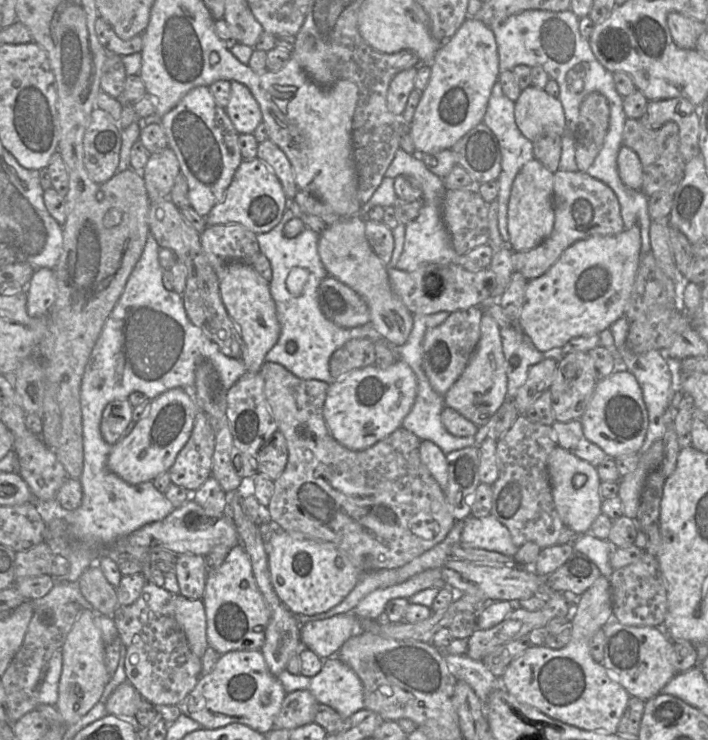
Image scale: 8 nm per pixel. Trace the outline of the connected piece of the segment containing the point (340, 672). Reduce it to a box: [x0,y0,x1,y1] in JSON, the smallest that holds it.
[277,655,365,720]

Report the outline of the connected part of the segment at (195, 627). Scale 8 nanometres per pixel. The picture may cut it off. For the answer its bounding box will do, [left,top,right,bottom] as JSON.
[174,597,208,658]

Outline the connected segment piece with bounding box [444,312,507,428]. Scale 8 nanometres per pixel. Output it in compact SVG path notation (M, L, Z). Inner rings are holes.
M483 312L480 338L463 372L444 395L445 407L450 407L478 427L489 422L507 399L507 375L502 349L500 326Z

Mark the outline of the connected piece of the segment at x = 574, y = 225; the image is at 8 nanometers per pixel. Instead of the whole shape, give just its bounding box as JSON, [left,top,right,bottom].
[513,170,625,280]

